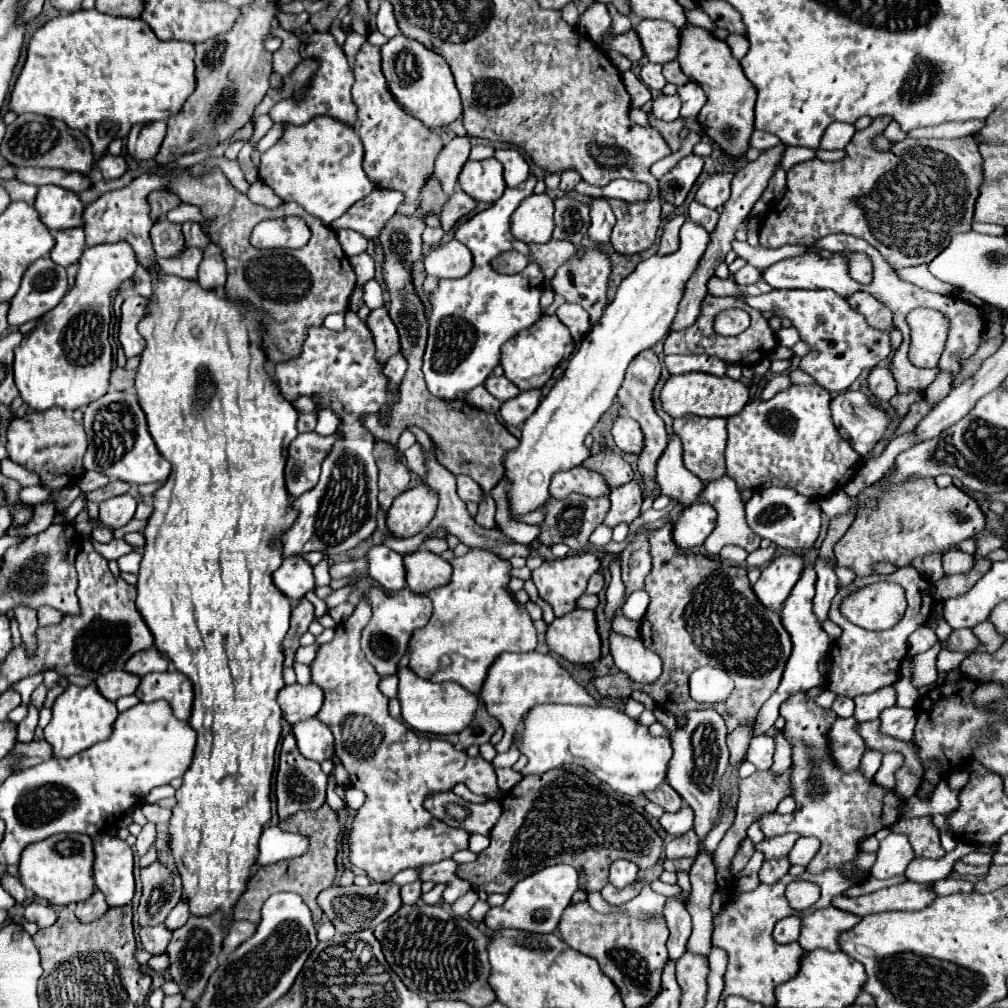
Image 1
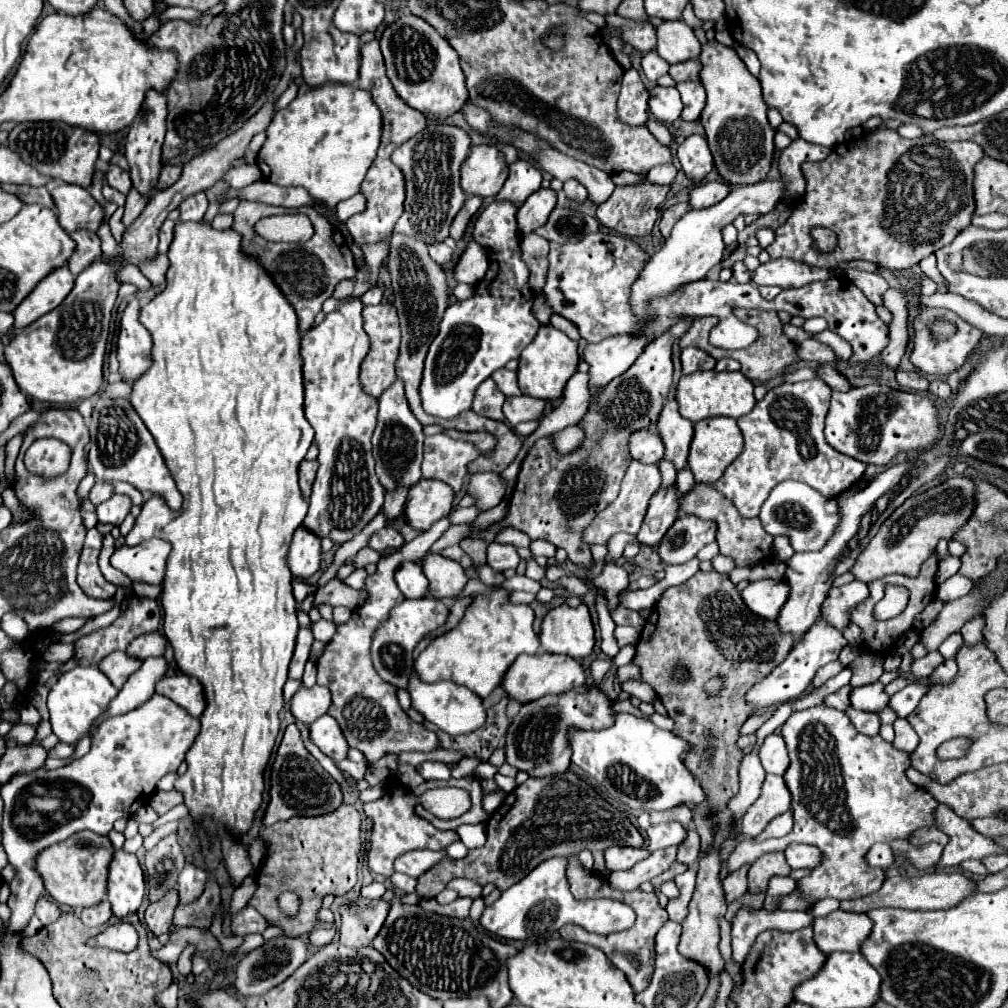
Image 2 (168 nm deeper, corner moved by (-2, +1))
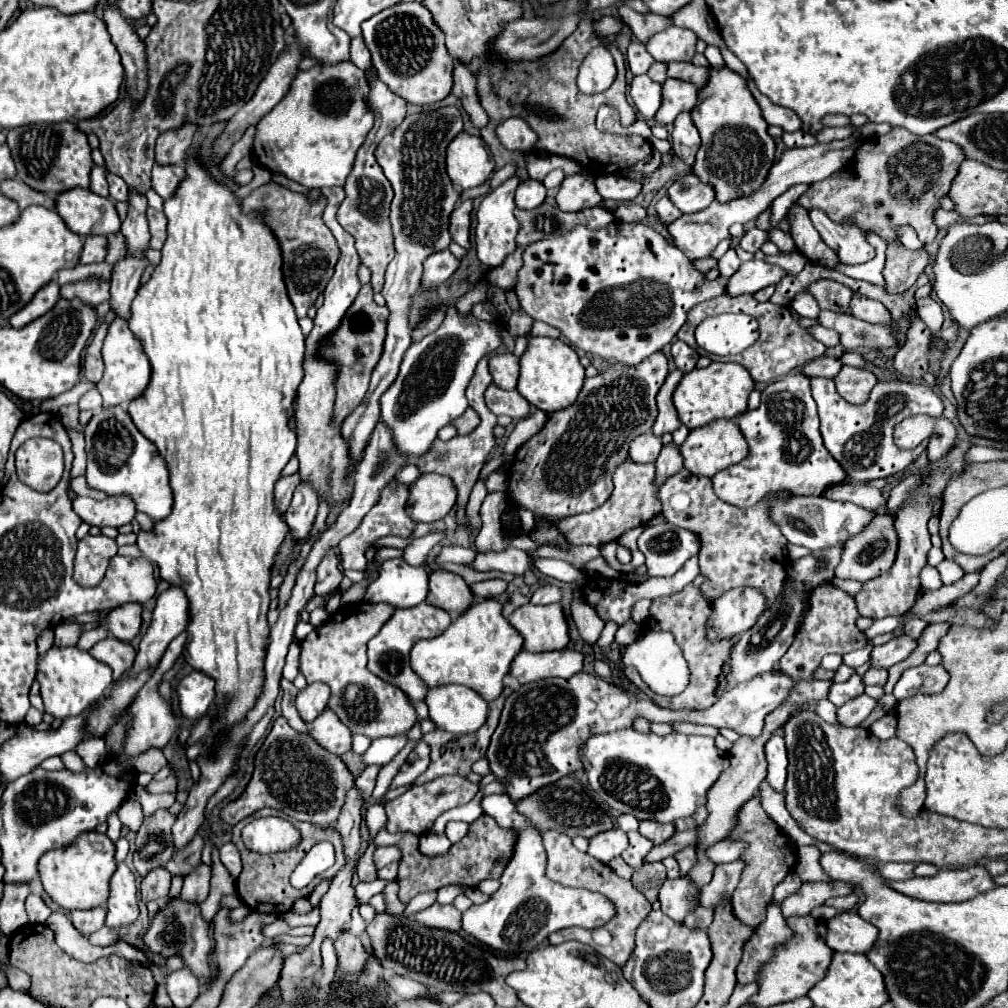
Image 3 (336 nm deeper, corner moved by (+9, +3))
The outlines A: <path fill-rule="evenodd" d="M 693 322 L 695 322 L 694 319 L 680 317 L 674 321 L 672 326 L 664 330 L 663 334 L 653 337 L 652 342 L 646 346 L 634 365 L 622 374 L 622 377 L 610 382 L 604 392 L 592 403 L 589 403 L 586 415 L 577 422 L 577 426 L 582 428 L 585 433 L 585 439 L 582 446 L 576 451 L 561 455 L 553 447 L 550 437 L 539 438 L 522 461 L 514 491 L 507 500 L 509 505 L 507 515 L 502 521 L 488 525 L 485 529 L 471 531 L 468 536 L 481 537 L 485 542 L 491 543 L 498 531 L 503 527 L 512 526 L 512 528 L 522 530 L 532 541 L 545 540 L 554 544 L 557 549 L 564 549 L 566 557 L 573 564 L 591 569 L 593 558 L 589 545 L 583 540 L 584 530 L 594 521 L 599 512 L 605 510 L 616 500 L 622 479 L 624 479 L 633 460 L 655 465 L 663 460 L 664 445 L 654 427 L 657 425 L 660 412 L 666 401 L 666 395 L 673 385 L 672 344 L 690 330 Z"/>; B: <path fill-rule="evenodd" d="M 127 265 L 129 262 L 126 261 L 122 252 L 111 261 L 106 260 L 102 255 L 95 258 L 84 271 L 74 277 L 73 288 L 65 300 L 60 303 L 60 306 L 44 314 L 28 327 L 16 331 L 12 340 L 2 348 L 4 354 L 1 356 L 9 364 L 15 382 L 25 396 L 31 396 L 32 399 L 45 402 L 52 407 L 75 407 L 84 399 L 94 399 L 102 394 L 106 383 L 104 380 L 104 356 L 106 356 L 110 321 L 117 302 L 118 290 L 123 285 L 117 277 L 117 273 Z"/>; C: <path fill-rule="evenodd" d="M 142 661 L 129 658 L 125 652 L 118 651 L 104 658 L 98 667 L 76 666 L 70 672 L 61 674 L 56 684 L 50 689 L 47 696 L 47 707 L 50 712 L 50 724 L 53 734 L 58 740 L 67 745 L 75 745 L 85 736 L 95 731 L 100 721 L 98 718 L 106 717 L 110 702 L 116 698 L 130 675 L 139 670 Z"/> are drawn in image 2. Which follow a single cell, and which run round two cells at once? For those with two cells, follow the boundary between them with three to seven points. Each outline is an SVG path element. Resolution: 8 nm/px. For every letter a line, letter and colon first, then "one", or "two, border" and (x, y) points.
A: two, border (653, 428), (636, 429), (628, 437), (626, 444), (629, 455), (633, 459)
B: one
C: two, border (98, 667), (108, 679), (118, 690)

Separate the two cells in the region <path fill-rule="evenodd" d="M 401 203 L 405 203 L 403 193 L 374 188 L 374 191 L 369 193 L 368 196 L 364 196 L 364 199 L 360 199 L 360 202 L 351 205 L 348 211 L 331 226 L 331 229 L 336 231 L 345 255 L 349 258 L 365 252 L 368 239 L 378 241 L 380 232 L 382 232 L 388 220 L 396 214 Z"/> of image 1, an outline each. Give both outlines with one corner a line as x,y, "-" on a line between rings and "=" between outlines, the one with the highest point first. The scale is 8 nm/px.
374,188
374,191
360,199
360,202
351,205
348,211
333,223
331,229
337,231
339,228
349,228
363,234
366,240
378,241
380,232
396,214
401,203
405,203
403,193
=
339,228
336,231
336,235
348,258
363,253
367,249
366,237
359,232
349,228

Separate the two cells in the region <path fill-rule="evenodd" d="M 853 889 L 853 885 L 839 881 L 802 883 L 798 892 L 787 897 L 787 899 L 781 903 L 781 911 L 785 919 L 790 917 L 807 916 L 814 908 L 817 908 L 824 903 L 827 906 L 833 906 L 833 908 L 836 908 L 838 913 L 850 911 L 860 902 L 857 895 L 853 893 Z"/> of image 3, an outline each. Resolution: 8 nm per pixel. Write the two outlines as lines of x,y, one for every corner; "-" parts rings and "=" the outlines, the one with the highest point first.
839,881
802,883
798,892
781,903
781,911
785,919
807,916
829,898
849,895
853,889
853,885
=
851,893
846,896
838,896
829,898
825,904
827,906
833,906
836,908
838,913
850,911
856,906
860,901
855,893

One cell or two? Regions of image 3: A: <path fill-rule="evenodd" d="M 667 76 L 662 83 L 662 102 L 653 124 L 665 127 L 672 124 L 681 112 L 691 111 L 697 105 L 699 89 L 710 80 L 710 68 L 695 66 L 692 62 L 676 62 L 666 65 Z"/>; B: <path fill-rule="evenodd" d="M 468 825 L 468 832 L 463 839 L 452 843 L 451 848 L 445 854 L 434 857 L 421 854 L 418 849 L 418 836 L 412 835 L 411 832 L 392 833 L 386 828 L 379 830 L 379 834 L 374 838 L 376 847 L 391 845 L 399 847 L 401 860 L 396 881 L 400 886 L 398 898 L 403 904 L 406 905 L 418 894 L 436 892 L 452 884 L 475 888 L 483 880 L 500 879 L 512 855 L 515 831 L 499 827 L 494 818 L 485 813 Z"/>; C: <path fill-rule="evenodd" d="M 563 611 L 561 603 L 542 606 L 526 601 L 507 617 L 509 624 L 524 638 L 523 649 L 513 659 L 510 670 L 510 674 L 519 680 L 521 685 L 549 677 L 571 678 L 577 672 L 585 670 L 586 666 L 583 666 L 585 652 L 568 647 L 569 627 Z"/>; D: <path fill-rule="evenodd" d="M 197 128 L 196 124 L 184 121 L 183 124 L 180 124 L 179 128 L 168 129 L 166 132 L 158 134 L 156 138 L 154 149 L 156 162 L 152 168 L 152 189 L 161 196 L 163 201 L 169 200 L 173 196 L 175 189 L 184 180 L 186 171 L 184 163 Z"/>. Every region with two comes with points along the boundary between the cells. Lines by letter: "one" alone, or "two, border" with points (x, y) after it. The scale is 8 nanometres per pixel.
A: two, border (668, 77), (682, 79), (693, 83), (699, 88)
B: one
C: two, border (568, 647), (538, 652), (523, 649)
D: two, border (156, 161), (159, 163), (181, 163), (183, 165)

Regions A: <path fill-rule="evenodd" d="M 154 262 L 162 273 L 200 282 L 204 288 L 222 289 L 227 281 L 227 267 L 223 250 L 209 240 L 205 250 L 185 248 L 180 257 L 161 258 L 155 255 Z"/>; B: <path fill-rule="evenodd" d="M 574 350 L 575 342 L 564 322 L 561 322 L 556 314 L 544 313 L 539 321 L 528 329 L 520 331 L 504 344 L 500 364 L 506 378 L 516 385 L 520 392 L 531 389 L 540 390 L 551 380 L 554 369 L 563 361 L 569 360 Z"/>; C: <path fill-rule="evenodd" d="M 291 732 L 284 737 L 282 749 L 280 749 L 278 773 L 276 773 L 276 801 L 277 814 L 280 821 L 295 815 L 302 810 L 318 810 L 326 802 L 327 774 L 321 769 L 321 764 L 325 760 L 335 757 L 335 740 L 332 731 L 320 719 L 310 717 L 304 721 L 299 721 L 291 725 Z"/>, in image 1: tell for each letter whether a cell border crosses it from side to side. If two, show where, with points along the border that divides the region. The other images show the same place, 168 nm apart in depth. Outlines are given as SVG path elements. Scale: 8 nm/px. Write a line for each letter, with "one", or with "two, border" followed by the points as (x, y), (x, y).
A: two, border (204, 250), (203, 258), (196, 270), (197, 279)
B: one
C: two, border (291, 731), (299, 752), (306, 758), (316, 760), (320, 764)

